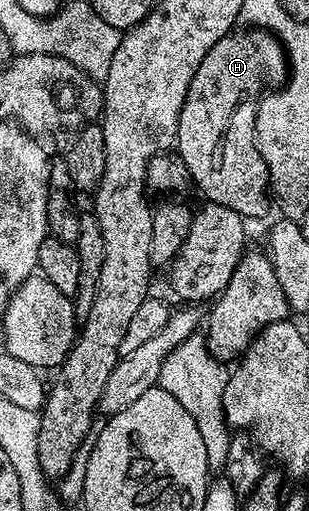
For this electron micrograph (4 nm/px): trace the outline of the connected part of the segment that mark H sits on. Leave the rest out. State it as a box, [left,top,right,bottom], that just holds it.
[175,29,287,170]

